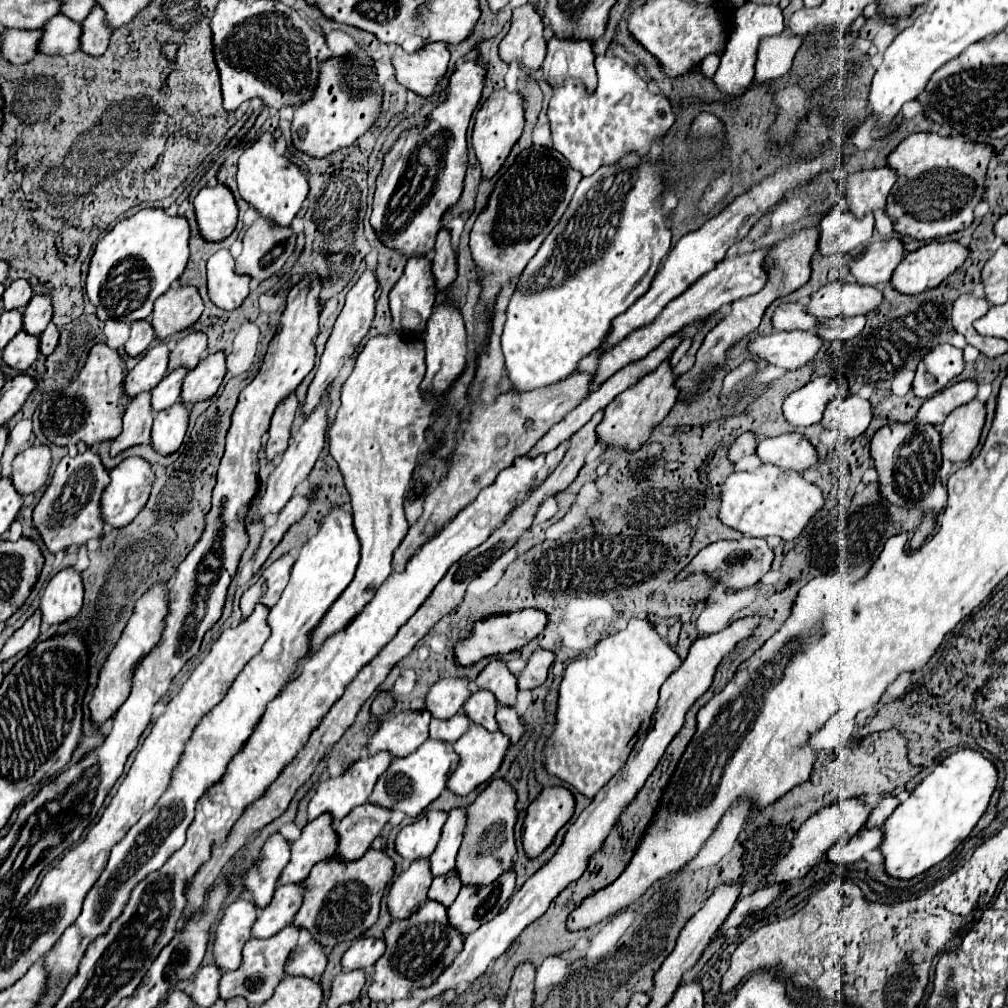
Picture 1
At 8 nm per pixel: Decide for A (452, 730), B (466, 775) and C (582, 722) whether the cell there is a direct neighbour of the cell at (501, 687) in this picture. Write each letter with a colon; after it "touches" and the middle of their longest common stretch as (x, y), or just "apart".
A: apart
B: apart
C: apart

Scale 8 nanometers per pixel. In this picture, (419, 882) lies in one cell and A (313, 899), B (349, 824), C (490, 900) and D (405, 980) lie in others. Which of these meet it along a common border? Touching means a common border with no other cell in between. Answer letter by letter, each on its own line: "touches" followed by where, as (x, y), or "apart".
A: touches (389, 883)
B: apart
C: apart
D: touches (412, 913)

